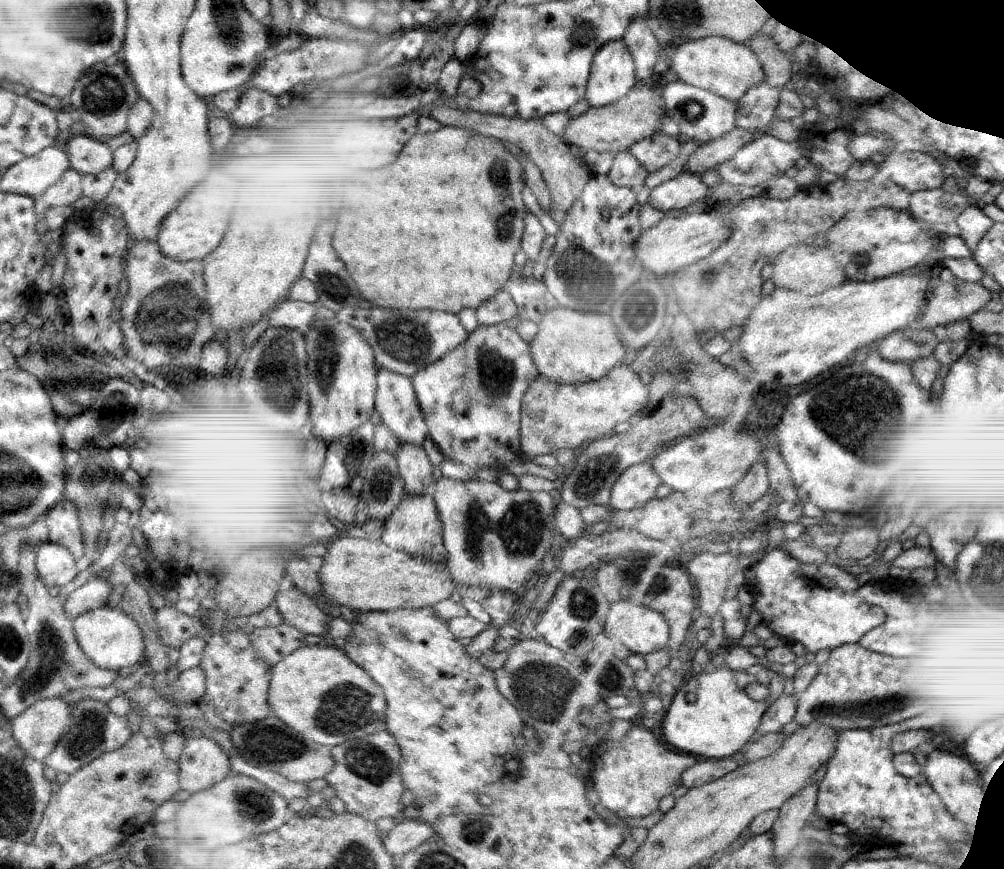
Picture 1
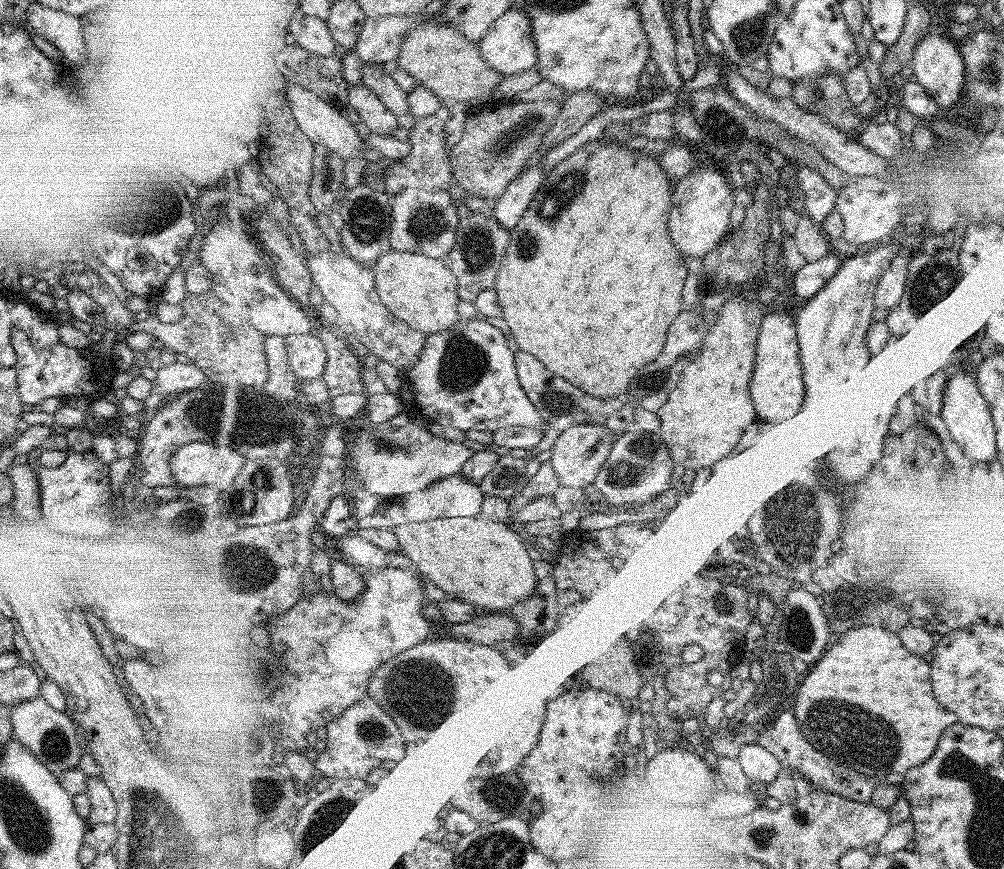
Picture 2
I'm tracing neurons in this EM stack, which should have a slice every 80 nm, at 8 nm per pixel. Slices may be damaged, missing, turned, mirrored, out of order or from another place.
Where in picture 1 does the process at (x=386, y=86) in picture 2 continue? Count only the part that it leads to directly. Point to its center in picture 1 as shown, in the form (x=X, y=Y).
(x=708, y=155)

